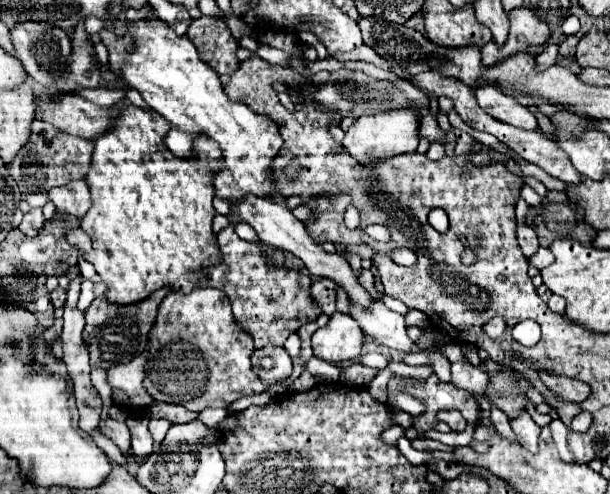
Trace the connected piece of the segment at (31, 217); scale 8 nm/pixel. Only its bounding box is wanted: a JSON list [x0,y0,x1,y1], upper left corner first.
[19,208,45,238]

